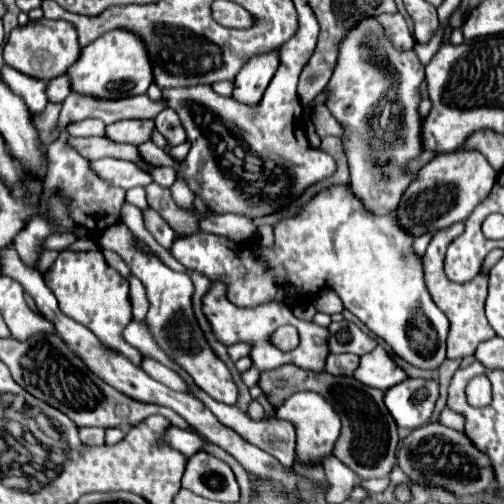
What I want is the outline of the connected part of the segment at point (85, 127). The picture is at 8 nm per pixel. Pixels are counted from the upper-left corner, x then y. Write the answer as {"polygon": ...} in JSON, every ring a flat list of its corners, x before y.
{"polygon":[[90,118,90,120,70,124,70,128,66,128,66,132,70,132,72,136,104,136,106,124,102,120]]}

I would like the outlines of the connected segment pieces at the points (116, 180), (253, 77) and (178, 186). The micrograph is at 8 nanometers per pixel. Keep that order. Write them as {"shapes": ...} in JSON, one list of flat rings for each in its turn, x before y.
{"shapes":[[[102,158,90,164,98,176,104,180,112,182,114,186,120,186,124,190,134,188,134,186,148,186,152,182,152,176,144,172,140,166,128,162,128,160,118,160,118,158]],[[270,52,270,56,258,56,258,60,250,60,250,64,246,64,246,68,242,68,242,72,234,80,232,98,240,104,258,106,276,68,278,52]],[[176,180,176,184,174,184,170,190,172,190,174,200,176,200,182,208,190,208,190,206,192,206,194,194,190,192,190,188,188,188,188,184,186,184,184,180]]]}

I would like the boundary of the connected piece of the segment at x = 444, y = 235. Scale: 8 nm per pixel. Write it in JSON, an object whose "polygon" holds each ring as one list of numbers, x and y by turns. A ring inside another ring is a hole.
{"polygon":[[452,224,450,228,438,230,432,238,432,242,428,244,428,250,424,254,424,264,426,264,426,288,430,288,430,296,434,300,434,304,446,314,446,318,450,320,450,330,448,330,448,352,446,358,464,358,464,356,472,356,476,352,476,346,482,340,488,340,492,336,496,336,496,332,490,328,486,316,484,316,484,302,486,302,486,294,488,294,488,276,480,270,470,282,464,284,456,284,450,282,448,276,444,274,444,254,448,244,462,234,462,224]]}

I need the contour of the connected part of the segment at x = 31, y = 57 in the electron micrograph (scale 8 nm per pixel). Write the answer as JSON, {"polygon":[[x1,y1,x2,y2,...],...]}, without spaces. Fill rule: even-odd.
{"polygon":[[32,20,26,26,18,26,10,32,6,48,2,50,4,62,28,76,42,78,42,80,52,80,62,76,80,56,80,44,78,44,78,34,76,28,66,22,66,20]]}

